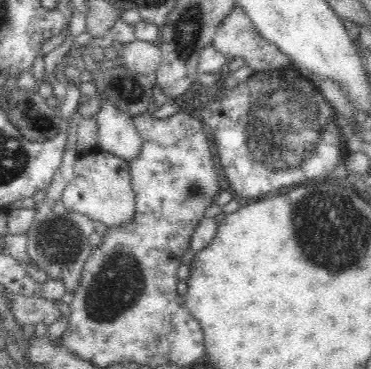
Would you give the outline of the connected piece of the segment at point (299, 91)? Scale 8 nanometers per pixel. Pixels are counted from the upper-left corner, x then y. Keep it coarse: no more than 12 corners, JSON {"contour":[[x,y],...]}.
{"contour":[[287,65],[196,111],[229,192],[261,198],[348,155]]}

